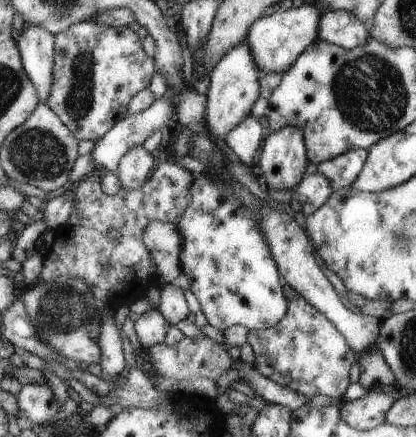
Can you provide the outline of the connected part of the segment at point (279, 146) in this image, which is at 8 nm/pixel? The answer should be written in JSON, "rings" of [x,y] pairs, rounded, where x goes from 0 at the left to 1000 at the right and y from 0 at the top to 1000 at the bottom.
{"rings":[[[683,286],[666,293],[635,314],[627,330],[630,350],[620,382],[635,403],[632,426],[649,426],[668,435],[702,435],[728,410],[731,382],[736,382],[736,350],[731,350],[733,309],[726,295],[707,286]]]}

